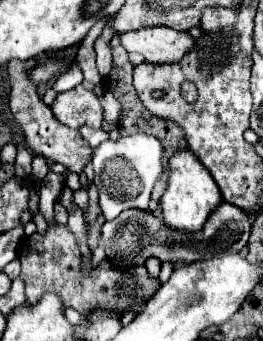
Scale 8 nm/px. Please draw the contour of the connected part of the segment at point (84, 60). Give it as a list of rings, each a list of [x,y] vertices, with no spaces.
[[[108,18],[99,20],[88,32],[86,38],[80,43],[78,50],[78,64],[83,72],[85,80],[95,85],[100,84],[102,77],[96,67],[96,54],[94,51],[94,43],[98,36],[102,33]]]

